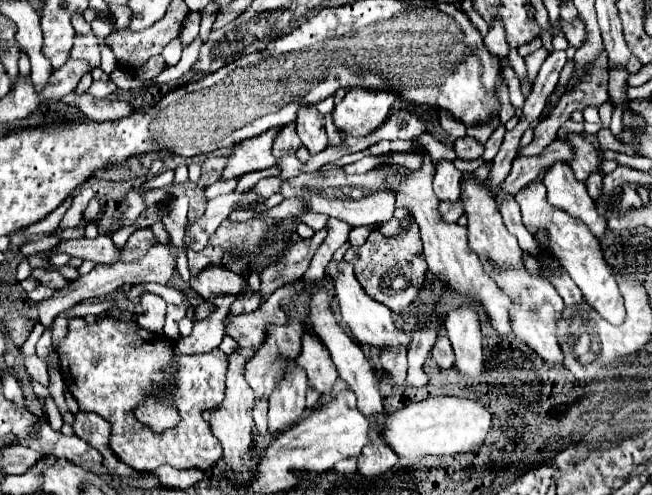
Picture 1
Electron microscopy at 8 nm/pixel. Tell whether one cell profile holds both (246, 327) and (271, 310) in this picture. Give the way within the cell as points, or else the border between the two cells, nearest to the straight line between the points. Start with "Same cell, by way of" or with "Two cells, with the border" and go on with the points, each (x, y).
Same cell, by way of (257, 320)

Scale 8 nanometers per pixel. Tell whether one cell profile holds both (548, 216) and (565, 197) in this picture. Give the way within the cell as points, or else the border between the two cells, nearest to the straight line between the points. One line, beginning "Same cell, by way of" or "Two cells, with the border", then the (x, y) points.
Two cells, with the border (541, 179), (546, 186), (549, 204), (561, 208), (569, 216), (581, 221), (586, 227), (589, 227), (593, 236), (600, 241)

